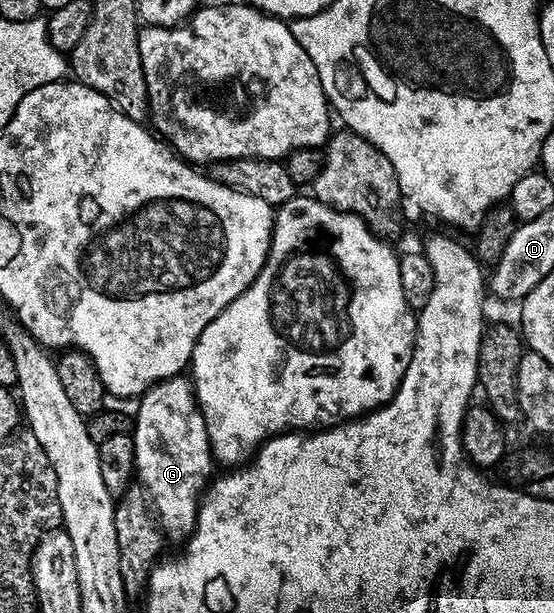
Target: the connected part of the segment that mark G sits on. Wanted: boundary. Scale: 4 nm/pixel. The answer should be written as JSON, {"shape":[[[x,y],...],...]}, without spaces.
{"shape":[[[174,374],[171,378],[153,384],[138,399],[139,407],[133,410],[133,437],[135,439],[135,473],[138,485],[147,491],[159,529],[168,539],[186,540],[195,530],[200,501],[212,481],[213,455],[205,416],[195,399],[195,387],[190,377]]]}

